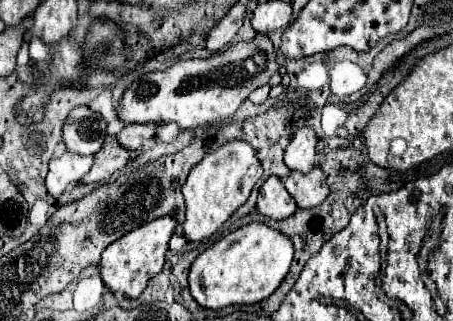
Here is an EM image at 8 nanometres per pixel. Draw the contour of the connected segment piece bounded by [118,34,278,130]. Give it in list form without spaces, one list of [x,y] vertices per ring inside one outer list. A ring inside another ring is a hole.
[[[256,34],[256,40],[252,42],[238,42],[224,50],[222,54],[214,54],[204,60],[184,60],[176,62],[174,66],[158,72],[148,72],[138,76],[124,92],[120,104],[118,104],[118,120],[124,124],[146,124],[146,122],[156,122],[156,124],[168,124],[176,122],[186,130],[192,128],[202,128],[202,126],[212,126],[216,122],[224,122],[234,116],[238,106],[260,86],[270,82],[270,76],[278,70],[276,66],[276,52],[272,48],[272,42],[268,36]]]

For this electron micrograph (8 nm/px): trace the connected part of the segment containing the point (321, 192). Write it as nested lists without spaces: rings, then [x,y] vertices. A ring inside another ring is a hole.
[[[314,166],[308,174],[292,172],[284,180],[284,188],[296,200],[298,208],[318,206],[328,198],[328,192],[330,192],[328,184],[326,184],[326,176],[320,166]]]

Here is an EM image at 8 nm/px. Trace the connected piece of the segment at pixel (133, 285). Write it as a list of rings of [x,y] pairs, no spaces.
[[[164,216],[162,220],[152,220],[150,224],[144,224],[142,228],[136,228],[134,232],[128,232],[126,236],[118,238],[116,244],[110,244],[102,252],[100,260],[100,276],[102,282],[108,286],[110,292],[122,292],[126,298],[140,298],[146,284],[160,274],[166,252],[168,252],[168,240],[174,232],[176,220],[170,216]]]

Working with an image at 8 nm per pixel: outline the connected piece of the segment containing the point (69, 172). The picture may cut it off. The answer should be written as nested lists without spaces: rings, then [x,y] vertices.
[[[62,152],[60,156],[50,160],[50,172],[46,176],[46,188],[48,194],[58,200],[62,192],[74,190],[84,174],[90,172],[94,158],[92,156],[70,156],[68,152]]]

